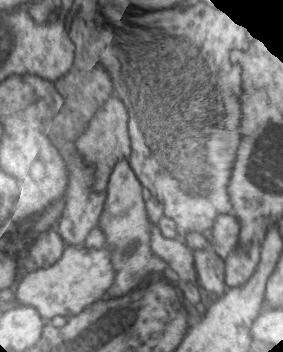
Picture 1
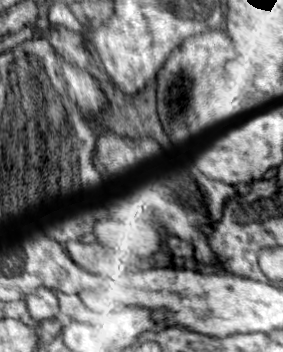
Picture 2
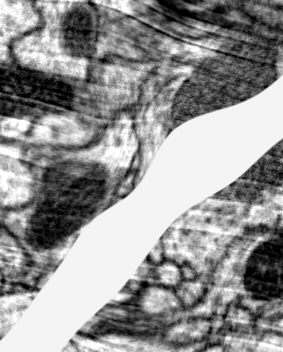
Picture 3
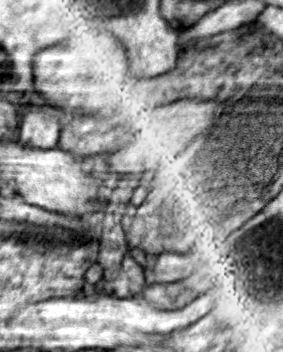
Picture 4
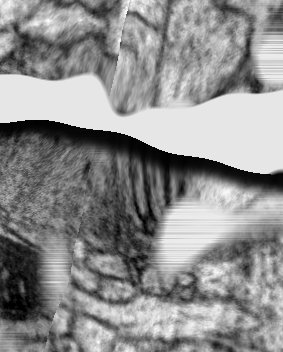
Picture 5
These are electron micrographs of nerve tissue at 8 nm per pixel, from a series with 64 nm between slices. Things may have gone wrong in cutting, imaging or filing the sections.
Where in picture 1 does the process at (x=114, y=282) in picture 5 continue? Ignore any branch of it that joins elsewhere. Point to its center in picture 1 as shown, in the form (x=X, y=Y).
(x=239, y=267)

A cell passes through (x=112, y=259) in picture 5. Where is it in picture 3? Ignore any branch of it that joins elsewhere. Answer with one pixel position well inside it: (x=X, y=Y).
(x=188, y=293)

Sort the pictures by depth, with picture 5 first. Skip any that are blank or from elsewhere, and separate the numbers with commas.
5, 4, 1, 2, 3

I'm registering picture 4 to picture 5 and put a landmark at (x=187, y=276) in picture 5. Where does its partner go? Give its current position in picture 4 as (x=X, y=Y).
(x=93, y=268)

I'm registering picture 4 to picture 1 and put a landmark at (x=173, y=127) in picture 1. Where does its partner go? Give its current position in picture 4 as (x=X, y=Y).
(x=232, y=175)

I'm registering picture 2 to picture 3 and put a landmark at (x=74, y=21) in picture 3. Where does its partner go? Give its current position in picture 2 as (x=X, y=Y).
(x=183, y=83)

